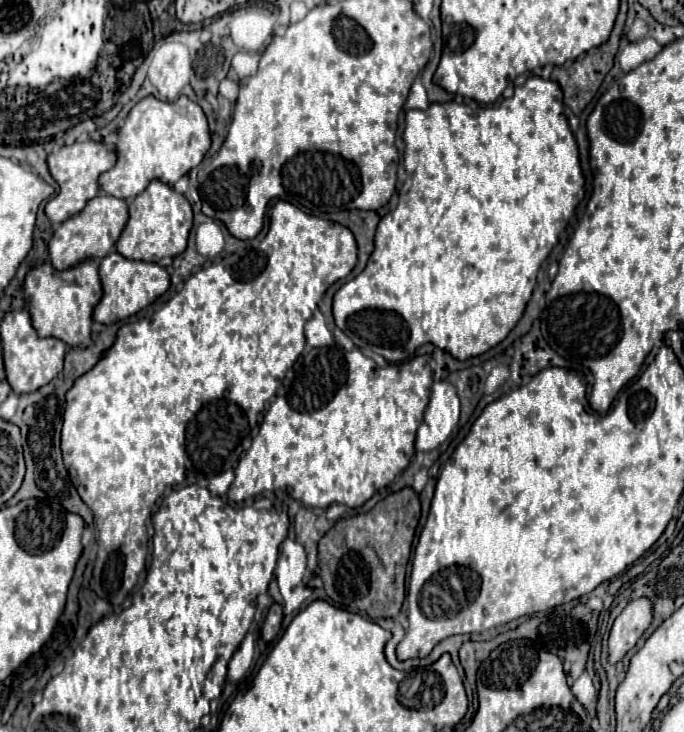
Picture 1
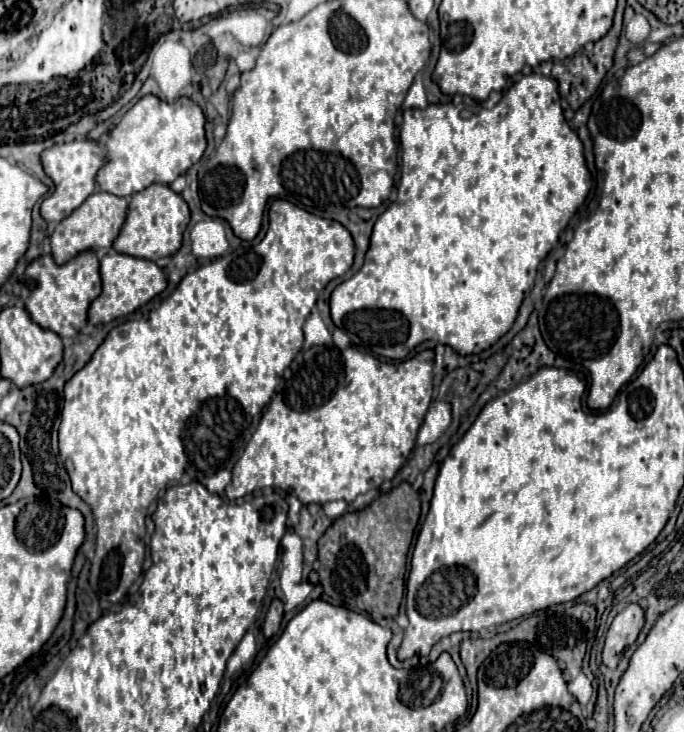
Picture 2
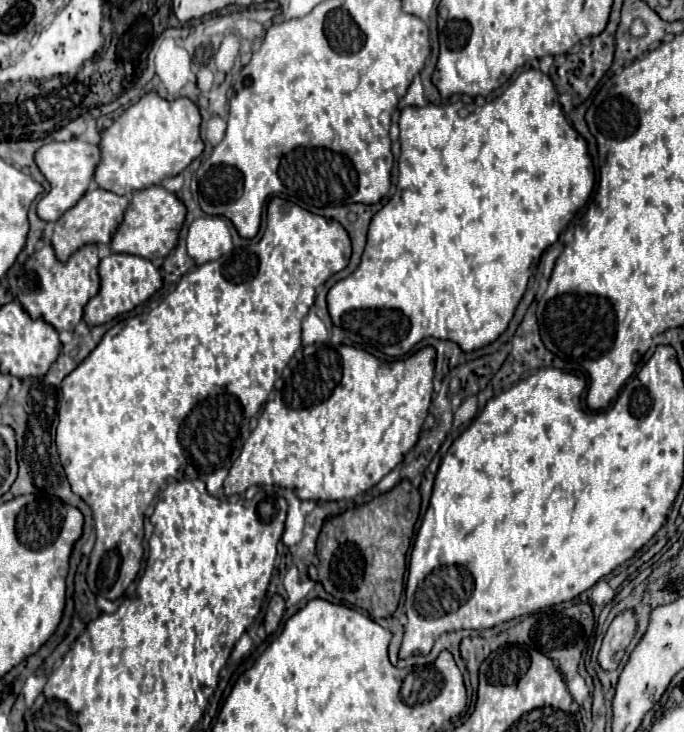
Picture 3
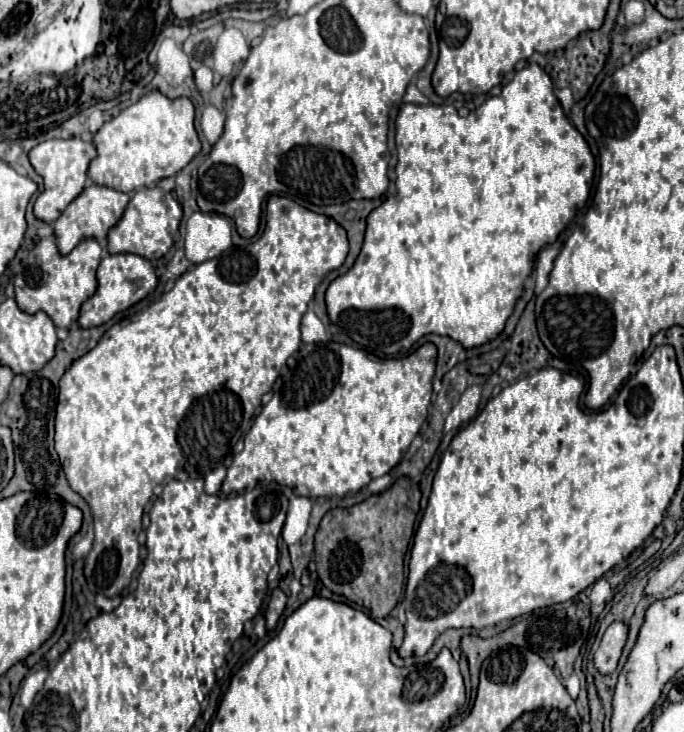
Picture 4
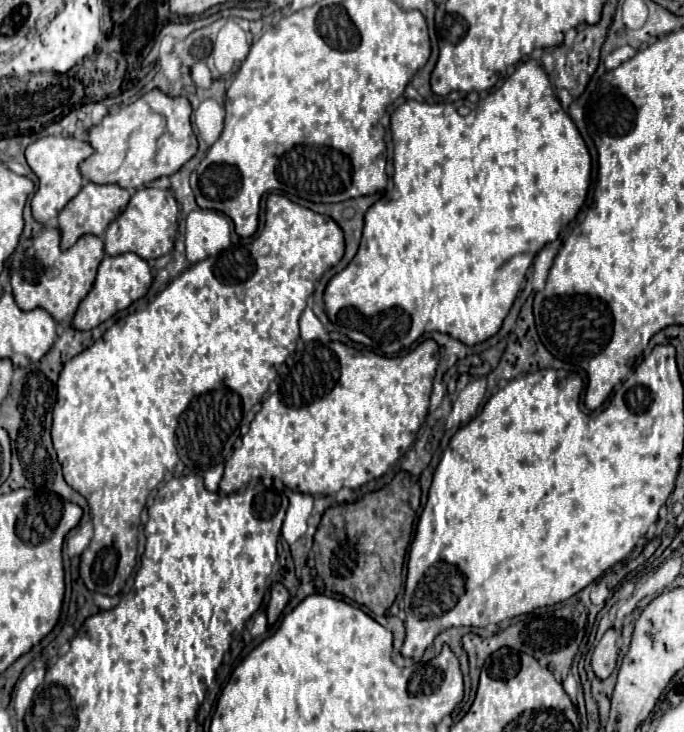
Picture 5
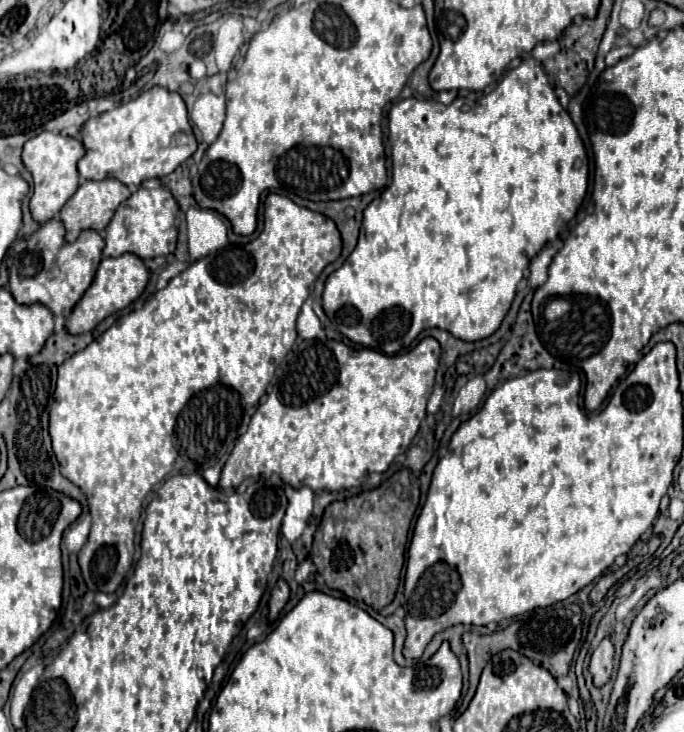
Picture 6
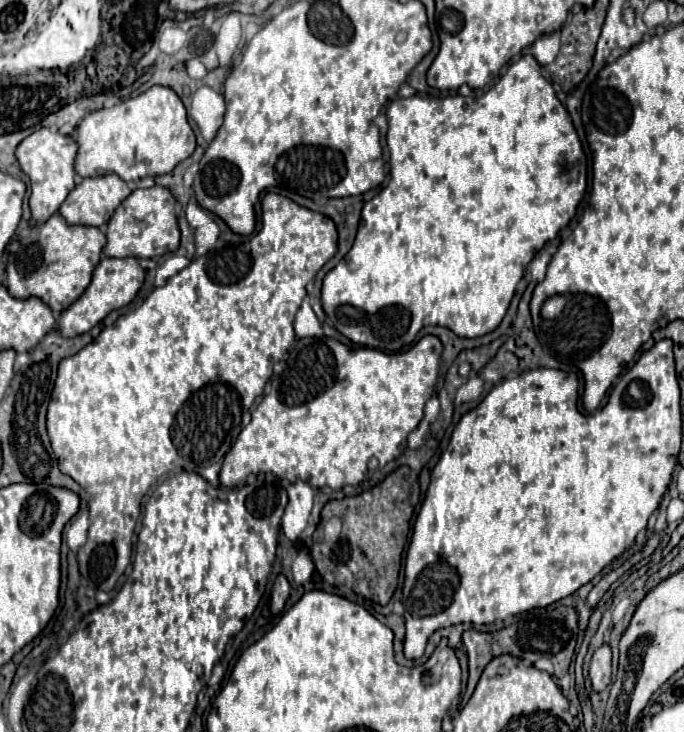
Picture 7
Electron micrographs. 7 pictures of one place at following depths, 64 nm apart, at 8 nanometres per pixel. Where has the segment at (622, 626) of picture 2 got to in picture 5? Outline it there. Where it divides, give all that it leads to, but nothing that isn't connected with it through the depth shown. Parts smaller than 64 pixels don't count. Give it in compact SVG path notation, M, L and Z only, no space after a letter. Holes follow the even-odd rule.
M610 628L602 640L598 642L594 654L592 654L592 670L596 672L596 676L600 680L608 678L616 666L616 658L618 658L618 646L616 646L616 640L618 640L620 632L616 628Z

